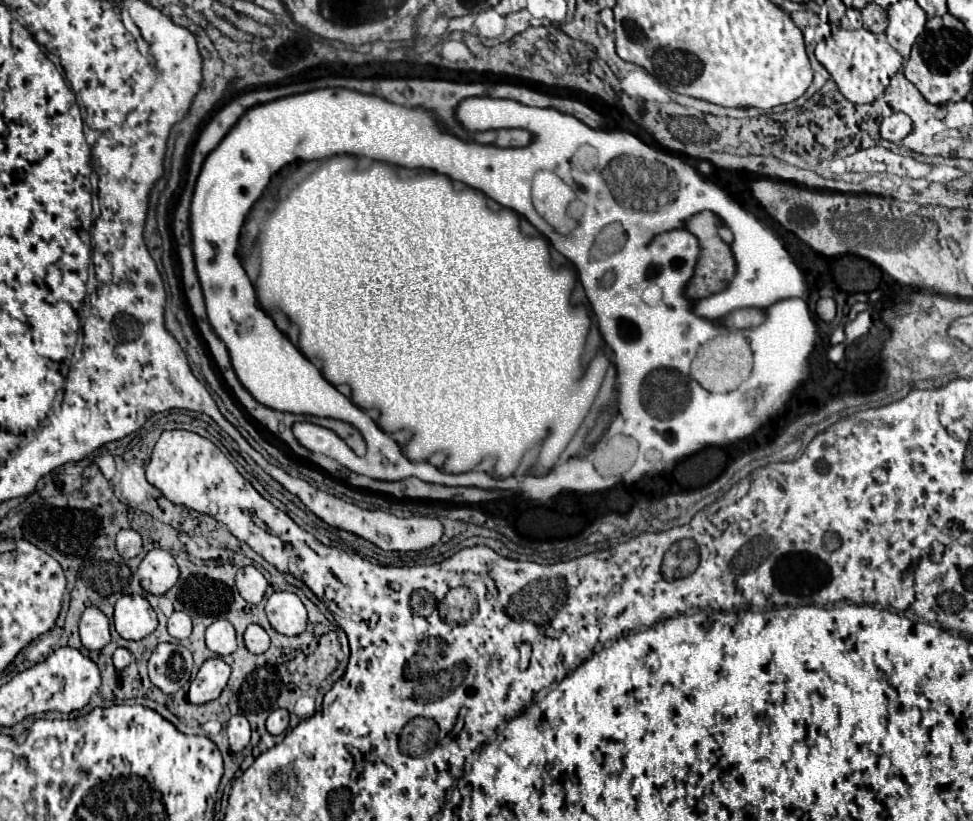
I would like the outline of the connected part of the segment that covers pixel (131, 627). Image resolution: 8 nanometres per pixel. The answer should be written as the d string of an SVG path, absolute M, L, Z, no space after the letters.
M124 595L114 607L114 627L124 639L144 639L158 627L156 611L142 595Z

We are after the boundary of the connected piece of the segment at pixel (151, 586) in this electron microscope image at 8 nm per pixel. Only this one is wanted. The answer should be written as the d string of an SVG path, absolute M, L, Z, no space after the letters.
M152 549L138 567L140 585L152 595L164 595L178 581L178 565L164 549Z

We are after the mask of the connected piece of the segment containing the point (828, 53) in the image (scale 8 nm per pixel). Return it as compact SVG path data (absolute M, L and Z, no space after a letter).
M838 29L836 35L830 35L822 43L818 43L814 55L828 69L838 85L838 91L852 103L872 103L877 99L884 99L890 79L902 67L902 55L886 41L886 35L876 35L868 29Z

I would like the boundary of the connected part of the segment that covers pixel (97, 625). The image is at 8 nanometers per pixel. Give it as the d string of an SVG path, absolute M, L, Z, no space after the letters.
M94 605L88 607L80 619L80 639L86 649L94 651L110 643L110 621L100 609L94 609Z

